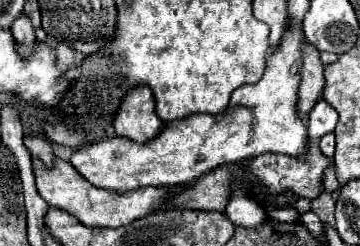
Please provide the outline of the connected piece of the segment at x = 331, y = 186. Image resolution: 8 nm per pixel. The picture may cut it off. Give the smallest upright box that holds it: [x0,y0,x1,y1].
[323,165,339,193]

